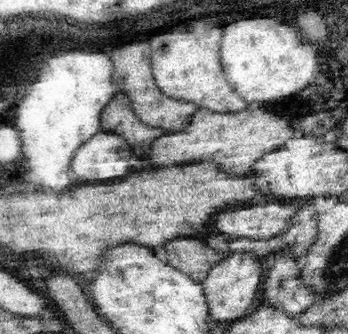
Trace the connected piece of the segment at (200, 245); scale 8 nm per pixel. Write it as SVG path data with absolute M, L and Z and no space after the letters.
M199 238L173 240L167 244L167 248L171 252L169 264L199 284L203 278L207 278L207 272L211 270L211 266L225 260L225 254L215 252L211 246L207 246L207 242Z

